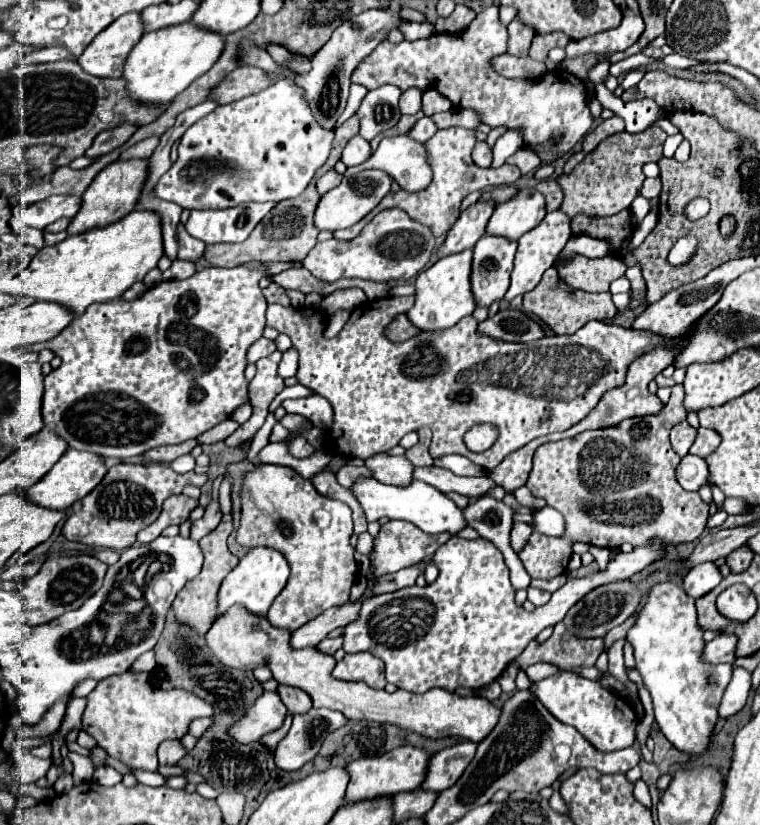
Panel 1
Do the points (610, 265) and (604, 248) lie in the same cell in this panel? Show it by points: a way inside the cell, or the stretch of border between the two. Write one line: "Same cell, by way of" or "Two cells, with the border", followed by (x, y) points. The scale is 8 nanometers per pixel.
Two cells, with the border (560, 258), (567, 259), (571, 256), (582, 254), (587, 258), (597, 259), (615, 254)

